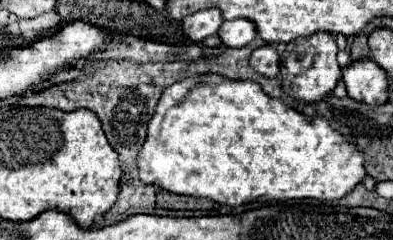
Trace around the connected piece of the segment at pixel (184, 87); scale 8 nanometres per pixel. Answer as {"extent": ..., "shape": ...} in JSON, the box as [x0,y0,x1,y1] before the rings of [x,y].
{"extent":[138,75,364,207],"shape":[[[208,75],[208,77],[188,77],[182,79],[178,83],[174,83],[170,89],[166,89],[160,97],[160,103],[156,105],[156,113],[148,125],[148,137],[146,143],[138,155],[138,169],[140,169],[140,179],[148,185],[156,185],[160,189],[166,189],[170,193],[176,195],[192,195],[192,197],[206,197],[212,199],[220,205],[228,205],[228,207],[238,207],[244,203],[256,201],[266,197],[268,201],[286,201],[286,199],[320,199],[320,201],[328,201],[328,199],[342,199],[344,195],[348,195],[364,177],[364,155],[358,153],[356,145],[348,145],[348,141],[344,141],[344,137],[340,133],[336,133],[326,119],[322,117],[314,117],[308,119],[306,115],[298,113],[296,109],[292,109],[290,105],[286,105],[280,99],[272,99],[268,97],[258,83],[254,81],[230,81],[224,77],[216,77],[216,75]]]}

